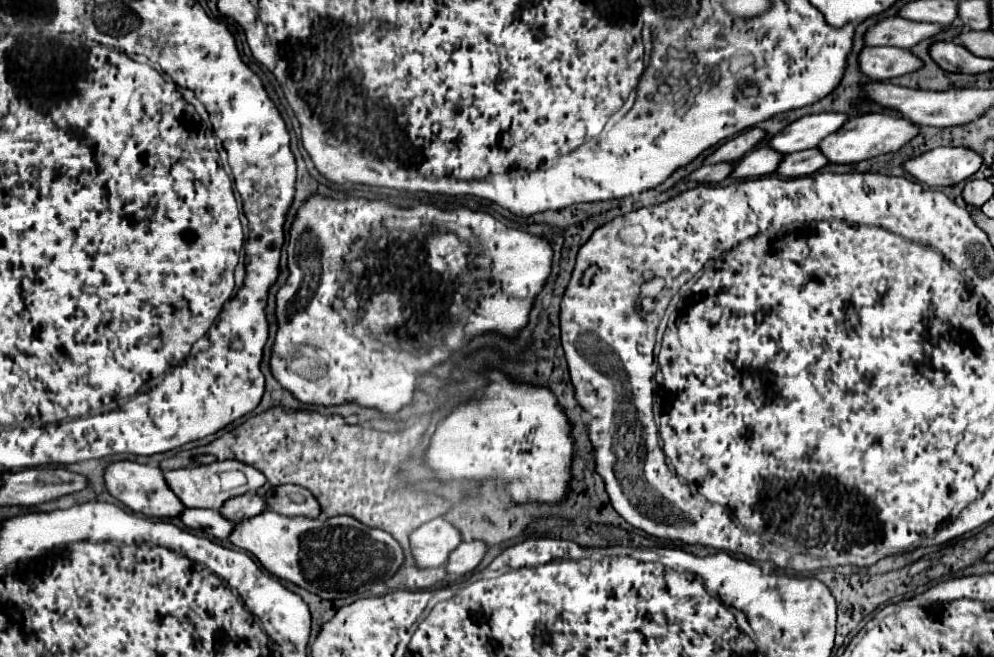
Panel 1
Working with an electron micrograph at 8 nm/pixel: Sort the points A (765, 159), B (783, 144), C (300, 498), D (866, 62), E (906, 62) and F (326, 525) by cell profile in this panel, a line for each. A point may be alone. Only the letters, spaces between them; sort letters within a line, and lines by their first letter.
A
B
C
D E
F

